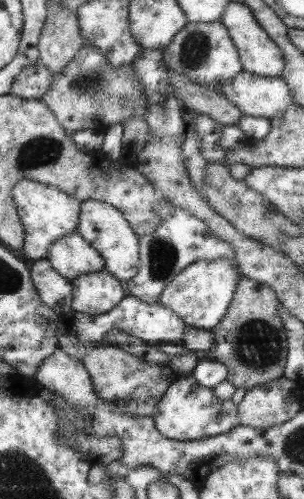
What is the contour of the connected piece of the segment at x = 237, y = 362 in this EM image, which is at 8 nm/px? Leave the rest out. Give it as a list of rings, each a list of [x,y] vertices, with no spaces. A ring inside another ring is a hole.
[[[241,277],[225,316],[210,331],[214,343],[209,354],[213,361],[227,366],[226,380],[237,388],[249,391],[284,376],[288,339],[278,313],[279,303],[276,292],[268,284]]]

